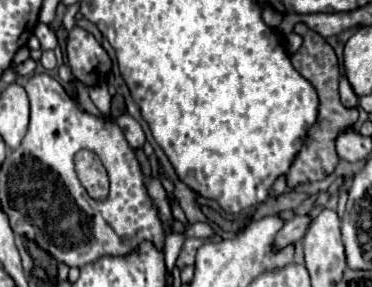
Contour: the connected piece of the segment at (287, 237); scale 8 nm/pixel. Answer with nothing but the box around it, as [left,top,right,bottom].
[275,216,311,248]

